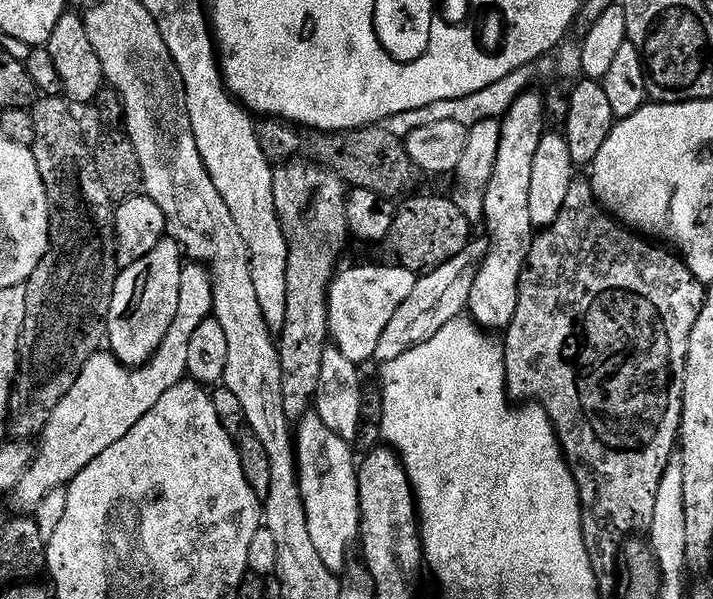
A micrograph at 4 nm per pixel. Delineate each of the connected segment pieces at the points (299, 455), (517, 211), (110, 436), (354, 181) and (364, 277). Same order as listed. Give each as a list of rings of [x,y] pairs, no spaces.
[[[315,414],[303,416],[294,428],[296,445],[296,472],[300,475],[302,502],[306,508],[306,526],[310,529],[310,539],[314,542],[322,562],[331,572],[343,573],[349,567],[348,551],[357,547],[360,538],[360,495],[358,494],[357,457],[352,457],[353,445],[344,440],[322,418]]]
[[[536,90],[523,92],[500,120],[500,129],[502,138],[498,142],[498,162],[494,162],[494,174],[484,191],[483,227],[488,228],[488,253],[478,270],[478,278],[474,278],[474,287],[470,290],[466,309],[471,319],[492,334],[503,333],[514,318],[514,310],[518,310],[518,286],[532,245],[534,229],[530,222],[530,177],[534,171],[534,154],[538,154],[538,142],[542,142],[546,131],[543,95],[539,91],[536,93]]]
[[[200,262],[185,263],[182,270],[182,282],[178,285],[178,314],[162,338],[162,346],[140,368],[127,368],[117,360],[111,351],[95,352],[82,366],[78,382],[70,386],[70,394],[54,406],[50,422],[45,426],[38,447],[35,449],[32,464],[16,483],[16,491],[10,500],[16,503],[17,513],[32,514],[51,491],[58,490],[72,483],[98,454],[110,450],[114,442],[122,442],[154,406],[162,399],[166,390],[174,390],[188,376],[186,361],[190,354],[190,341],[198,326],[212,316],[212,276]]]
[[[264,118],[256,124],[256,137],[269,164],[318,164],[338,174],[338,178],[342,178],[349,189],[365,188],[374,190],[374,194],[400,198],[413,191],[411,188],[415,186],[416,176],[418,177],[417,166],[408,157],[404,140],[390,134],[390,130],[383,126],[355,128],[349,132],[318,132],[314,128],[305,128],[302,124],[293,124],[290,120]]]
[[[364,264],[361,268],[348,268],[339,273],[328,289],[328,330],[331,343],[350,362],[358,366],[375,357],[378,342],[394,318],[394,313],[406,298],[410,298],[418,276],[410,270],[392,264]]]

